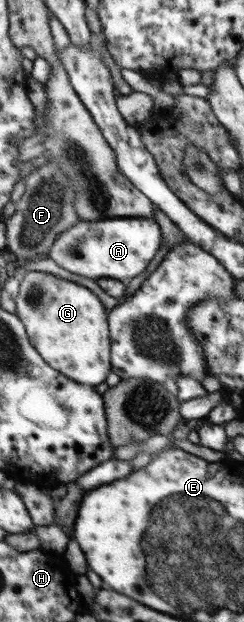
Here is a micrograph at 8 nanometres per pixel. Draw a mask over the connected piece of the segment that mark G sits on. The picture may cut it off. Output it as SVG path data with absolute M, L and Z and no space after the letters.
M29 271L20 282L16 307L30 343L50 367L79 384L104 386L111 371L109 323L92 291L50 273Z

